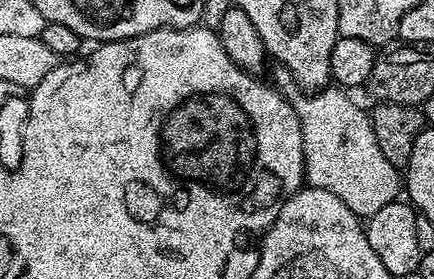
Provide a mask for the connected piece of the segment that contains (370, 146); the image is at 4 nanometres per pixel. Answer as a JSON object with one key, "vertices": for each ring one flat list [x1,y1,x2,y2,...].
{"vertices":[[276,65,274,69,270,81,282,88,283,97,290,102,301,124,306,185,333,192,333,196,345,200,348,208,363,220,385,208,385,204,396,201,401,194,401,174,397,167,385,160,385,156,381,156,377,136,373,136,370,113,362,110,347,95,350,93,346,89,324,88,308,96,301,92,296,82,292,82,291,73,284,66]]}

